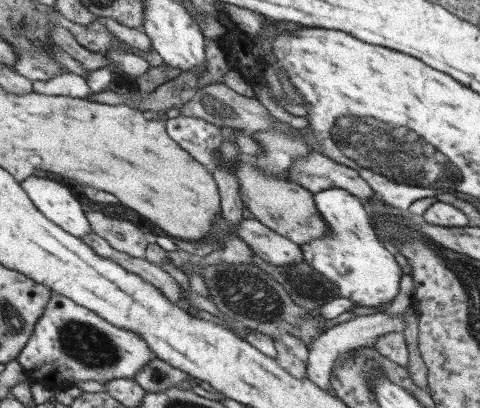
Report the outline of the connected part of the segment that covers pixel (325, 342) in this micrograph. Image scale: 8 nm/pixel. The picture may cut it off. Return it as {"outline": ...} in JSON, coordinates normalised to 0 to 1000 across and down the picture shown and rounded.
{"outline":[[[804,762],[783,765],[775,772],[750,772],[727,782],[725,787],[700,794],[692,804],[683,804],[658,824],[640,848],[642,877],[638,890],[638,922],[650,941],[667,953],[688,953],[688,914],[696,882],[725,858],[742,858],[744,853],[775,853],[781,836],[790,826],[810,816],[838,816],[842,811],[842,767],[825,767],[825,772],[808,772]]]}

